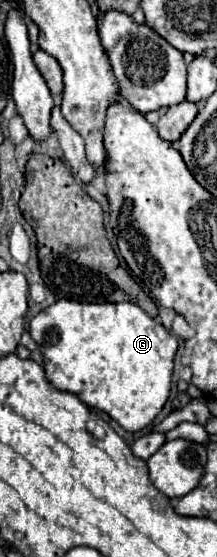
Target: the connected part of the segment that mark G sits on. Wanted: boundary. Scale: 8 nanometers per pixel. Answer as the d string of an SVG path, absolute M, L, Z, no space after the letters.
M59 300L57 304L41 310L29 324L31 338L37 342L43 358L47 380L57 390L67 390L89 408L107 412L119 426L129 432L147 428L165 406L171 392L173 358L177 352L177 338L173 338L163 324L157 324L137 304L81 304Z

